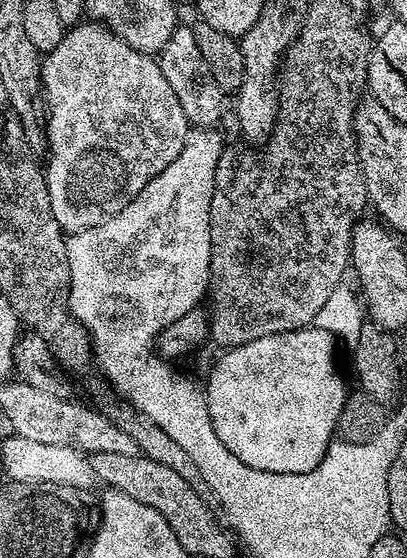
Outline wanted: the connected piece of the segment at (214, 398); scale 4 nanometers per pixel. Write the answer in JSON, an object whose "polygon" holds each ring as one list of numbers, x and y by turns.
{"polygon":[[306,327,287,331,286,333,276,333,267,335,263,339,255,339,251,343,243,343,234,349,224,350,217,361,217,366,209,373,209,382,204,382,203,388,206,395,207,407,210,411,211,423,214,425,216,435,219,435,221,443,231,451,232,455,241,459,248,467,259,468,260,471,269,472,311,472,323,459,330,442,334,440,337,432,337,420,343,411,343,403,347,396,345,381,341,378,341,373,337,370,337,361,333,358,333,345,335,338,327,331,316,327]]}

